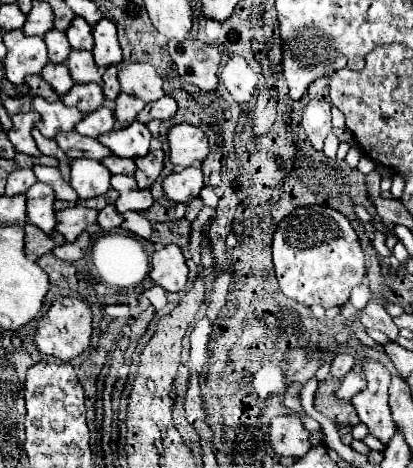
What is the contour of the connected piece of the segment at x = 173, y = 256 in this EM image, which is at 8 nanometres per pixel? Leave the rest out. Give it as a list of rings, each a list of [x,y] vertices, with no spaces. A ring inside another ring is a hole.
[[[168,244],[162,250],[154,252],[150,278],[166,292],[180,292],[186,288],[188,264],[180,246]]]

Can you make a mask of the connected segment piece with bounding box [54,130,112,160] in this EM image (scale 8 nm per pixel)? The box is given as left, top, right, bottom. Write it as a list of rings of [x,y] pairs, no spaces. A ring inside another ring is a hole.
[[[74,130],[68,134],[58,134],[54,138],[58,142],[58,146],[72,158],[92,158],[92,160],[102,160],[106,156],[112,154],[112,150],[108,150],[106,146],[102,146],[98,140],[76,134]]]

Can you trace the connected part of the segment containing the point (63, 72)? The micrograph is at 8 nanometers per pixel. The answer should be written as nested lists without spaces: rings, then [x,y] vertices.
[[[48,62],[44,68],[42,68],[42,72],[40,72],[40,76],[60,94],[60,96],[64,96],[70,88],[72,88],[72,76],[70,76],[70,70],[66,68],[66,64],[54,64],[54,62]]]

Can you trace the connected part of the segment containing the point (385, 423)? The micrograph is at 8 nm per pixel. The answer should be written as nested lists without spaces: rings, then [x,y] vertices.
[[[362,360],[368,386],[366,390],[358,392],[352,398],[352,404],[358,412],[360,422],[364,422],[372,436],[380,442],[388,444],[396,426],[392,422],[390,406],[388,406],[388,386],[390,386],[390,372],[382,364],[374,360]]]

